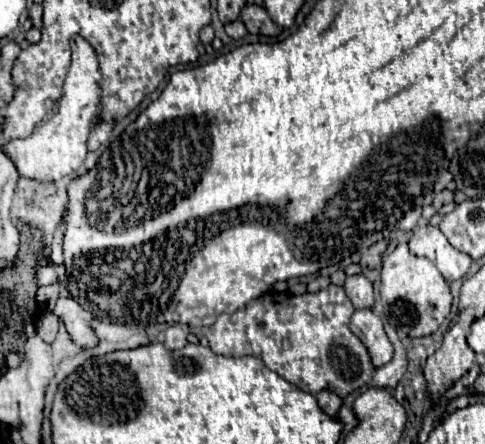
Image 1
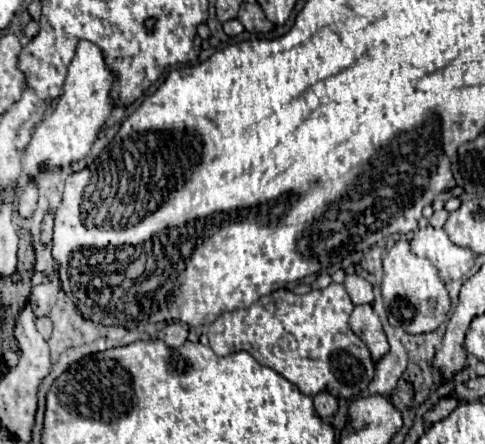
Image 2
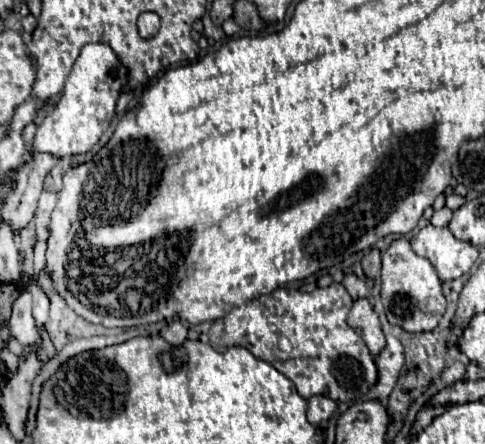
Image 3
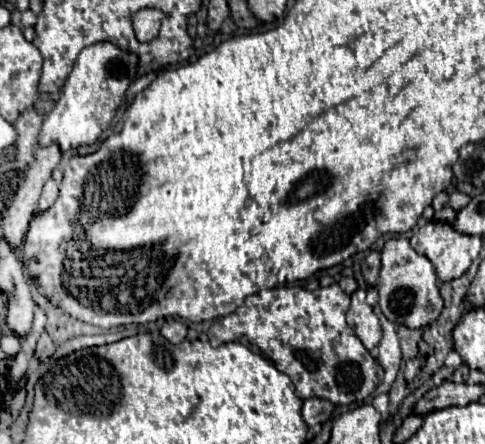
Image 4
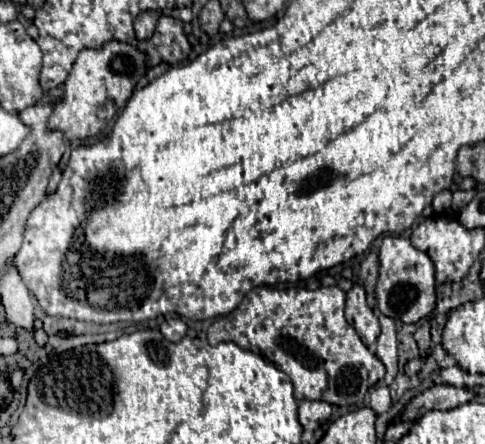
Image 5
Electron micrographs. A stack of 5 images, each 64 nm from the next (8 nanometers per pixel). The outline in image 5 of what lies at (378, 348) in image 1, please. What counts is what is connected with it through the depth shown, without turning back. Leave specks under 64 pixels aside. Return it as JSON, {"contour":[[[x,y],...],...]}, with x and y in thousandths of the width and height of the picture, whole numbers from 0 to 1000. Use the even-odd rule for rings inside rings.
{"contour":[[[730,640],[713,658],[713,703],[709,707],[713,707],[713,721],[734,739],[734,748],[742,752],[742,761],[755,779],[775,770],[775,761],[784,752],[784,730],[779,730],[779,716],[771,712],[771,703],[759,694],[755,662],[742,640]]]}

